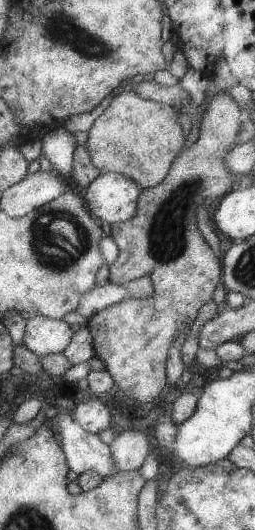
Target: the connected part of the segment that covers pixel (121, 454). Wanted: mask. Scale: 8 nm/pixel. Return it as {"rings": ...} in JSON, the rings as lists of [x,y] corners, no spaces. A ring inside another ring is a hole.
{"rings":[[[138,429],[118,431],[115,440],[109,445],[115,468],[127,472],[138,470],[152,446],[152,438]]]}

